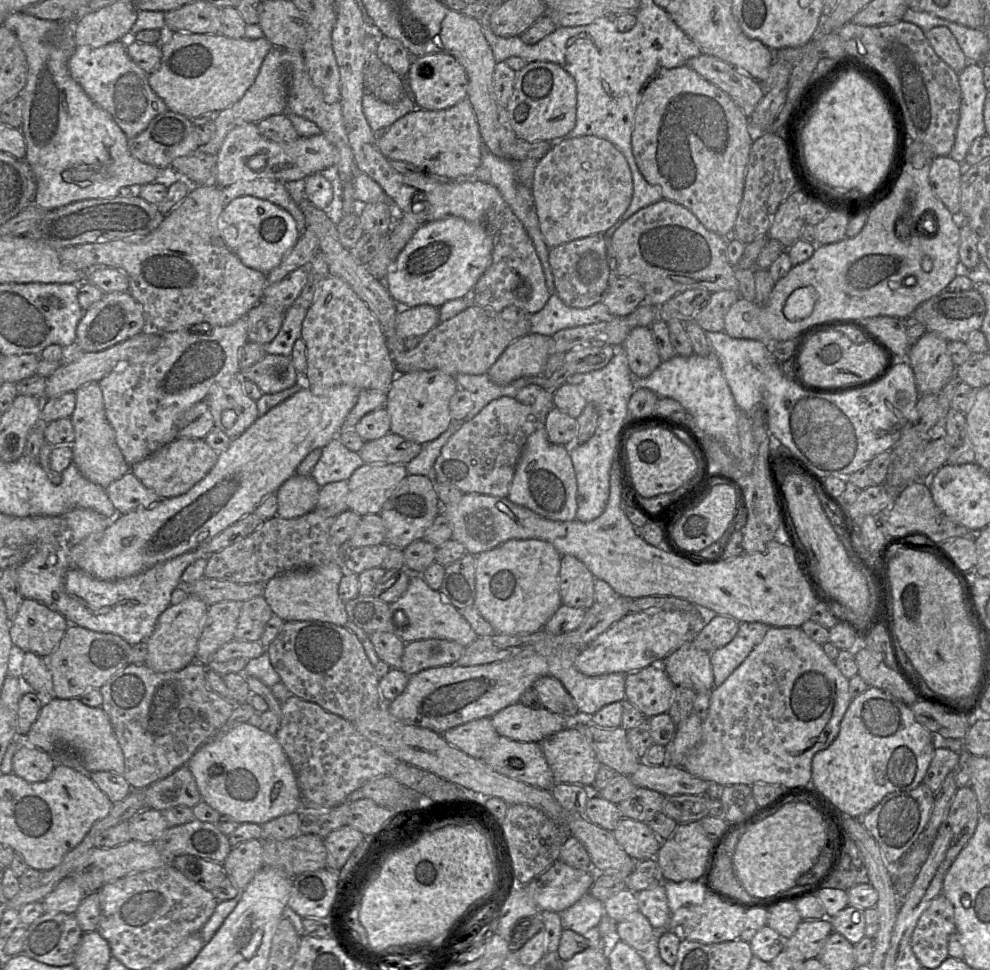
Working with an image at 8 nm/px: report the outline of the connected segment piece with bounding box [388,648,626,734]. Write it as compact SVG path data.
M569 648L551 655L531 655L523 658L513 658L490 664L475 666L441 666L425 669L413 676L409 676L408 684L403 693L388 704L390 713L402 721L415 726L443 734L449 729L464 725L481 718L491 718L500 710L519 703L522 694L533 687L541 677L553 676L557 678L574 699L580 716L590 718L606 705L625 700L626 675L610 673L599 676L586 676L575 667L575 660L582 649Z

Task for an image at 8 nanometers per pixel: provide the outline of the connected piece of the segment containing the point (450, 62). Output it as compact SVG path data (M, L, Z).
M429 54L414 58L407 75L417 108L440 111L451 108L468 97L468 76L463 66L451 55Z

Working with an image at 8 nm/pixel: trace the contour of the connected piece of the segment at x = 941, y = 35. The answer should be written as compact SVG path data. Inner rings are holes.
M939 26L926 32L926 37L935 53L956 73L960 73L969 61L960 48L953 33L945 26Z

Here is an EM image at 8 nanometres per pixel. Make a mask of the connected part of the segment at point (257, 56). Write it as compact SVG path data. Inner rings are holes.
M165 33L160 45L160 66L149 74L148 82L168 110L189 119L215 115L244 96L273 47L265 37L253 40L233 39L222 34Z

